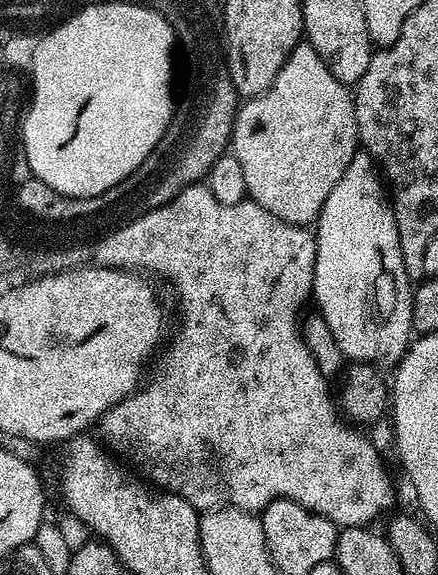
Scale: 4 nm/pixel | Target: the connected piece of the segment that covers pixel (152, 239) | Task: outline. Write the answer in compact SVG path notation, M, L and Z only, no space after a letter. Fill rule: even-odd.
M200 182L190 184L168 204L153 209L147 219L130 225L130 228L119 232L119 235L113 236L106 243L96 243L94 249L96 265L121 269L126 264L143 265L156 277L164 276L179 295L179 333L172 338L171 348L162 349L163 365L156 370L155 377L148 384L146 381L130 396L126 396L120 404L111 405L97 421L97 429L99 428L100 434L103 435L102 443L116 457L124 456L119 458L126 461L132 469L140 468L156 489L166 490L172 496L185 498L197 510L229 507L259 514L274 500L292 500L311 512L324 516L340 529L374 525L373 522L378 518L379 512L392 511L390 508L395 500L395 492L391 489L391 480L387 477L387 468L383 465L378 450L359 433L362 431L358 427L352 426L341 415L333 399L333 392L327 389L328 377L323 376L321 370L317 370L317 362L313 362L313 354L309 354L302 331L297 327L304 311L303 303L306 300L308 303L312 299L315 286L315 238L306 227L285 222L269 214L269 210L265 210L250 199L233 206L225 206L217 202L217 198L213 198L206 183Z

